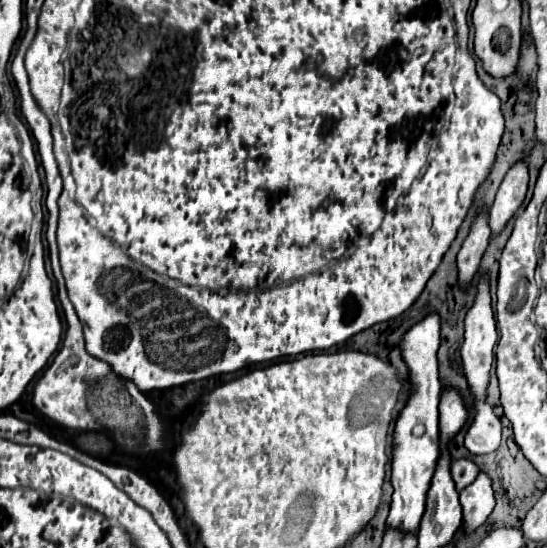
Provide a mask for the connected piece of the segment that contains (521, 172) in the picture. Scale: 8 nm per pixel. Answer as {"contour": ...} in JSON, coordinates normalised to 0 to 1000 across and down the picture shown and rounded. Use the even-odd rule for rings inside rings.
{"contour":[[[952,290],[920,323],[920,334],[898,374],[894,389],[898,389],[901,429],[912,425],[923,414],[923,407],[941,392],[941,385],[952,378],[963,352],[963,334],[967,334],[967,308],[963,294]]]}

